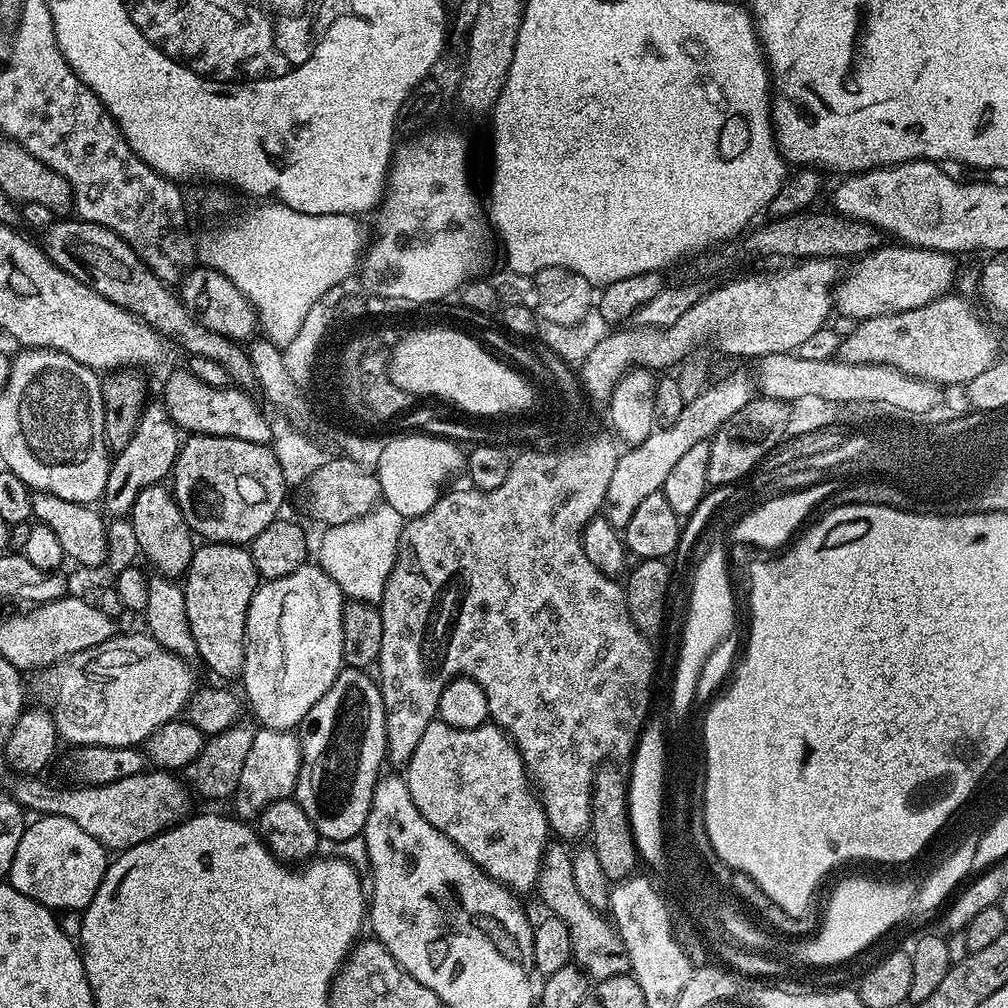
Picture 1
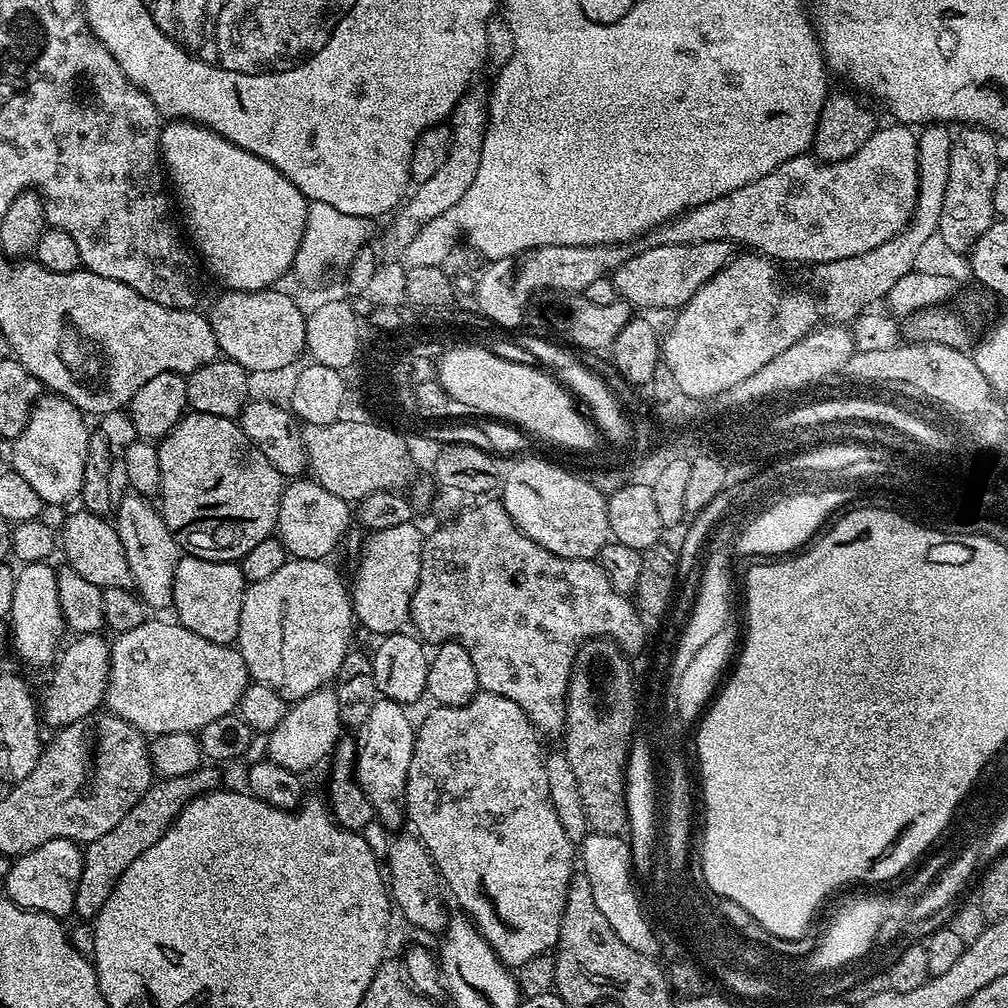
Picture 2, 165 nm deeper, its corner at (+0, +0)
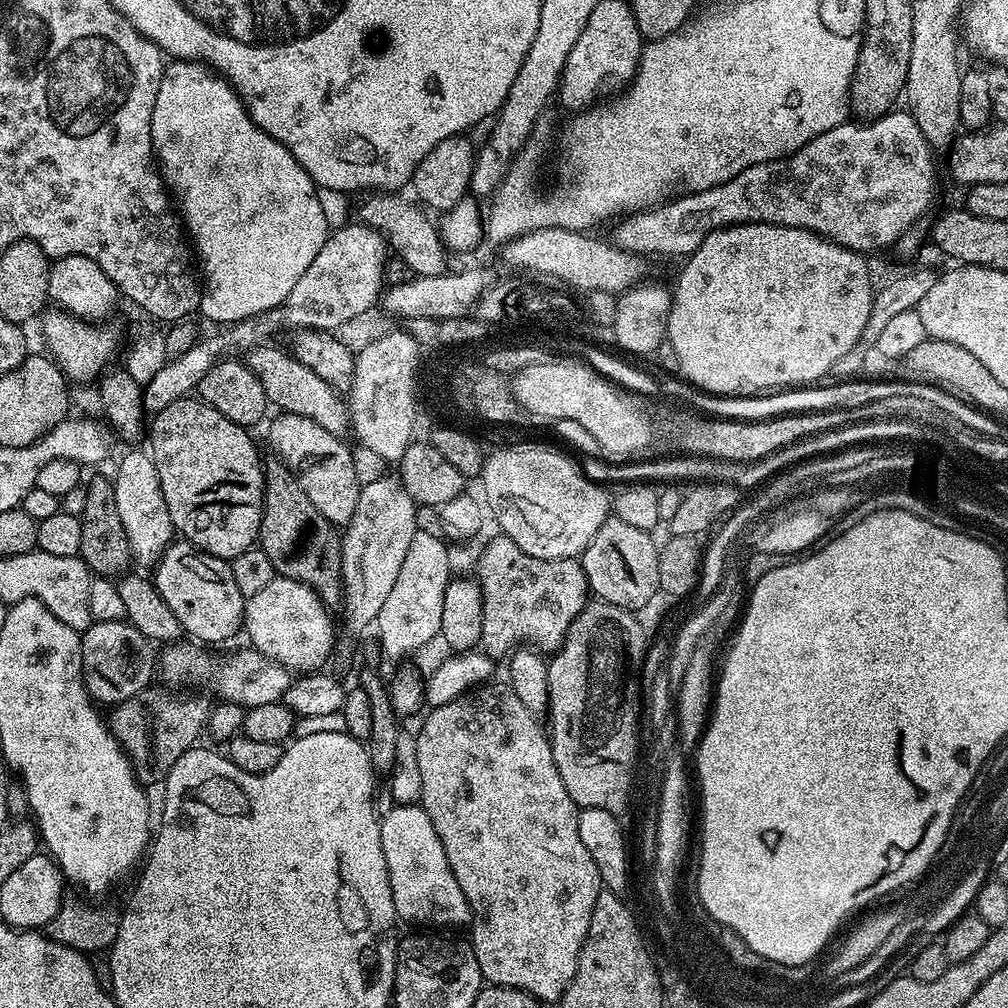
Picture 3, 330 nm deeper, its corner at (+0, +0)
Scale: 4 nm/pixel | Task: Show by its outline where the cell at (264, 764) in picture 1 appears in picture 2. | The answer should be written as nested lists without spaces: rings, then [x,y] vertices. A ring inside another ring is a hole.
[[[327,686],[314,690],[313,693],[295,701],[287,709],[285,716],[271,732],[267,733],[268,752],[267,759],[273,760],[278,766],[297,774],[304,774],[307,768],[312,768],[315,764],[320,764],[331,757],[336,745],[342,738],[342,725],[338,714],[338,698],[336,697],[335,687]]]

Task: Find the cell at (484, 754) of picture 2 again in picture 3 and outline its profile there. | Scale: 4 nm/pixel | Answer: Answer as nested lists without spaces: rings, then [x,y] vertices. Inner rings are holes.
[[[480,686],[463,696],[454,698],[442,706],[432,708],[429,716],[425,718],[420,732],[415,733],[417,740],[417,756],[419,773],[422,774],[422,790],[419,803],[423,805],[438,838],[441,839],[442,849],[446,852],[450,870],[458,885],[465,894],[466,902],[472,911],[470,923],[470,943],[474,954],[478,958],[480,973],[489,985],[500,985],[506,988],[517,988],[526,991],[538,1002],[544,1000],[559,1001],[564,995],[566,986],[574,978],[574,970],[578,966],[578,954],[584,945],[584,939],[588,936],[590,926],[590,914],[594,910],[594,902],[602,891],[598,866],[590,858],[590,850],[582,846],[582,834],[578,834],[578,818],[580,812],[576,804],[566,794],[566,786],[562,786],[562,774],[558,774],[558,766],[554,762],[552,742],[548,739],[545,729],[537,722],[537,717],[532,715],[526,706],[518,700],[512,689],[488,688],[492,686]]]

